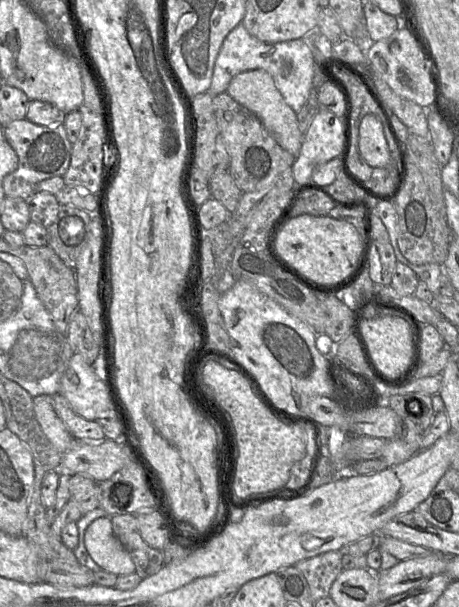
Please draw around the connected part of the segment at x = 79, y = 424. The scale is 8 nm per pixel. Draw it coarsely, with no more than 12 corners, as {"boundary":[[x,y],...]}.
{"boundary":[[61,393],[52,396],[58,416],[76,440],[105,439],[98,421],[76,414]]}

